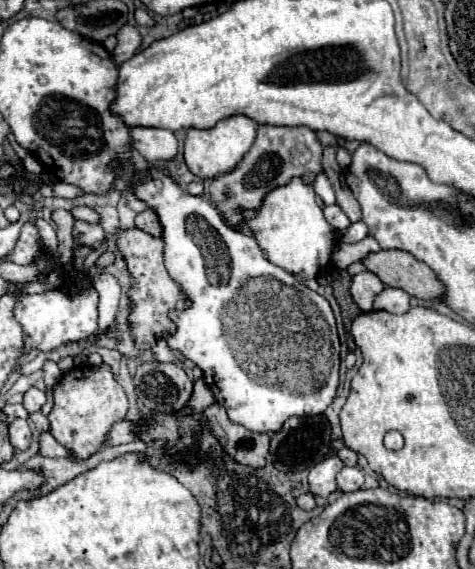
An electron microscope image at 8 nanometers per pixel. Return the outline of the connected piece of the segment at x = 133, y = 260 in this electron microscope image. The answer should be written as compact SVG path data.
M135 228L135 230L117 232L117 242L119 242L119 252L125 256L127 268L131 276L135 278L135 286L131 290L133 312L129 316L131 334L135 338L137 348L149 348L157 336L175 332L173 322L167 318L167 312L171 308L183 308L187 300L163 266L163 240L161 238L153 238L147 232L141 232Z

